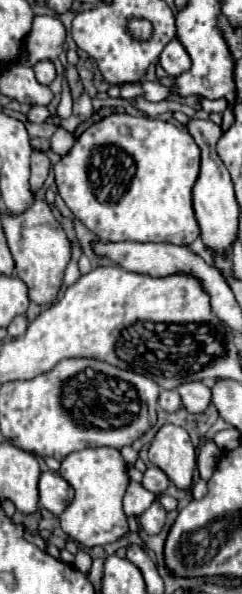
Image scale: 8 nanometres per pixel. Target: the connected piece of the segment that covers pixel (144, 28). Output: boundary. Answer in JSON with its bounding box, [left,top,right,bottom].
[127,18,153,42]

